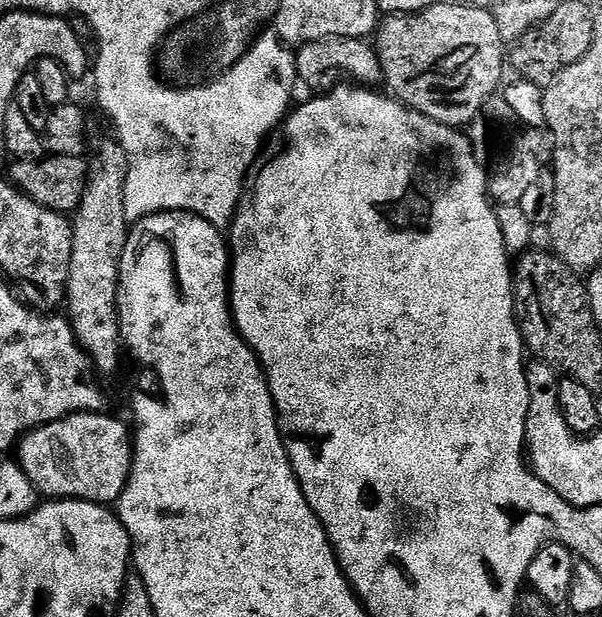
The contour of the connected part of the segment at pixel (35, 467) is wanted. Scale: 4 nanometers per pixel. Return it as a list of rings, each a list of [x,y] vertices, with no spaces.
[[[83,412],[70,414],[59,422],[50,422],[36,430],[29,431],[17,443],[16,461],[22,471],[32,480],[39,495],[50,500],[78,498],[82,502],[114,504],[122,497],[122,490],[130,478],[130,463],[134,460],[132,430],[118,418],[109,418],[106,412]]]

